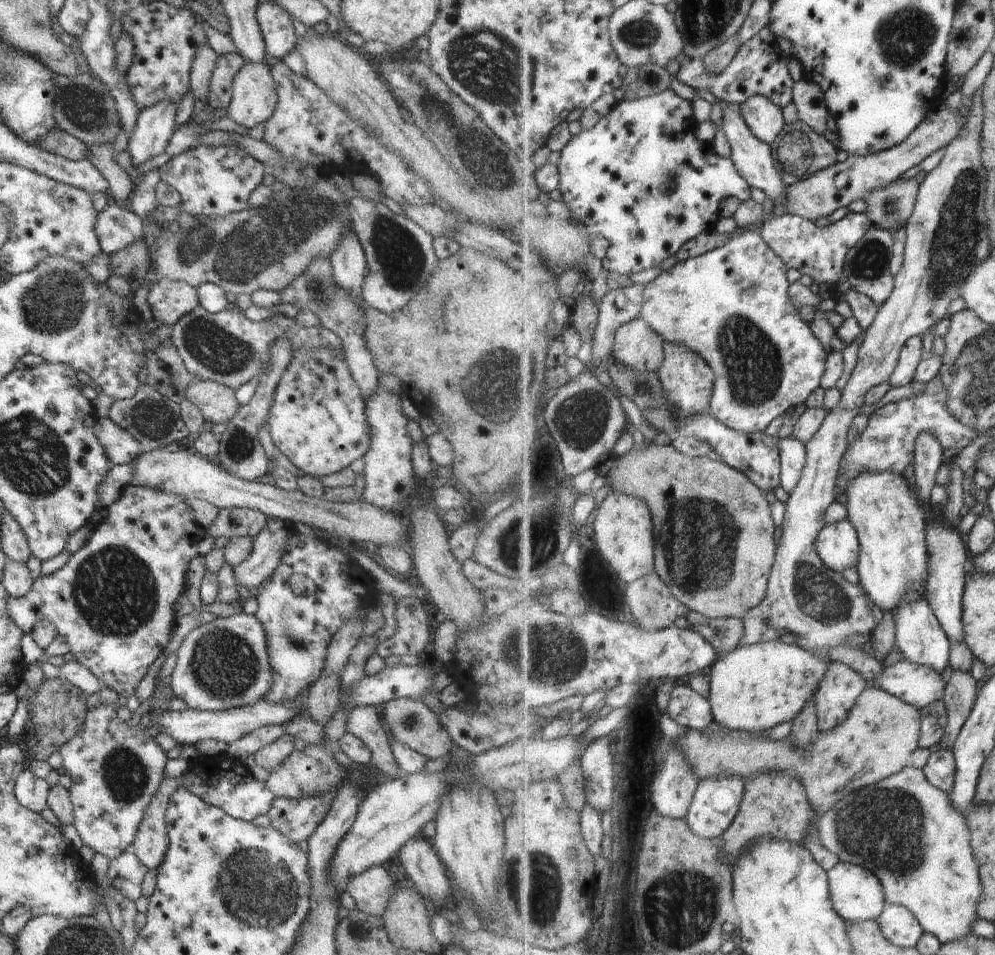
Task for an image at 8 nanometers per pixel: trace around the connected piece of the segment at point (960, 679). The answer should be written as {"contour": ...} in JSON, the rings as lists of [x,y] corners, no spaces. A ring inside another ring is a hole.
{"contour":[[[953,671],[945,688],[944,700],[949,708],[949,725],[941,742],[942,748],[952,749],[956,744],[974,710],[979,692],[979,684],[970,671]]]}

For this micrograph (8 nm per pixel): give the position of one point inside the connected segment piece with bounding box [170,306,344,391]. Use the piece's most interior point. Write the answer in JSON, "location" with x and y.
{"location":[226,347]}

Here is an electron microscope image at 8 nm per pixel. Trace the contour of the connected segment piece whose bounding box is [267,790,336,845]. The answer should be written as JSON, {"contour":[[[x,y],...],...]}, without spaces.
{"contour":[[[336,792],[309,799],[274,797],[268,811],[270,826],[290,839],[291,843],[306,842],[329,811]]]}

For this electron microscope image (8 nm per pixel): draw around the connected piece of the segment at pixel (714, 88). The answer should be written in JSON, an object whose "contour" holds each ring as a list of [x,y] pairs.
{"contour":[[[772,27],[763,28],[752,40],[741,46],[737,57],[732,60],[728,68],[718,74],[710,75],[706,72],[706,64],[702,57],[684,57],[683,67],[677,78],[694,89],[710,91],[718,101],[744,104],[750,97],[764,95],[771,98],[778,106],[786,108],[794,103],[794,87],[796,81],[790,74],[791,56],[782,50],[778,35]]]}

